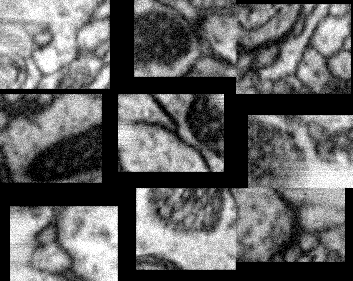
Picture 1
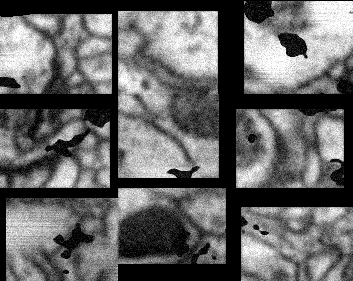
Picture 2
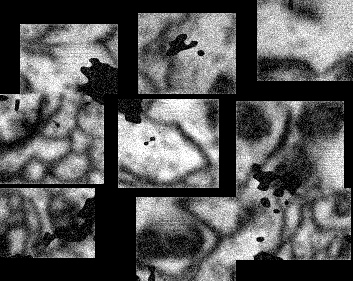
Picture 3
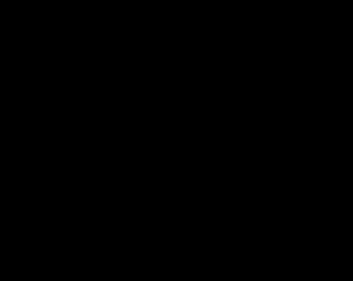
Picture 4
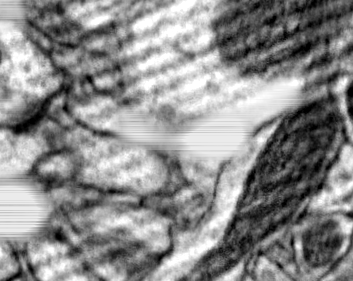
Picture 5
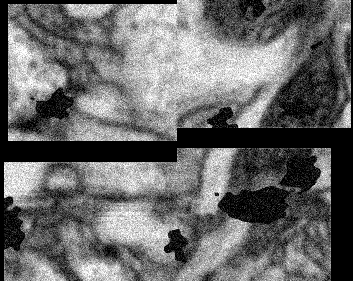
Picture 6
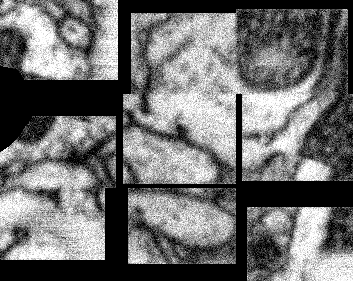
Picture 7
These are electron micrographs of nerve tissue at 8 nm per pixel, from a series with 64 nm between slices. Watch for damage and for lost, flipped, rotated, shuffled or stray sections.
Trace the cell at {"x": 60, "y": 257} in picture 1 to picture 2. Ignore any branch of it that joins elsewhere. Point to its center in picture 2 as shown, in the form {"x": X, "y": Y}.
{"x": 126, "y": 44}

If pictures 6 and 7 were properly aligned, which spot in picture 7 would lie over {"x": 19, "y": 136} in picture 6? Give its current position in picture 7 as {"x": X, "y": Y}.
{"x": 72, "y": 169}

